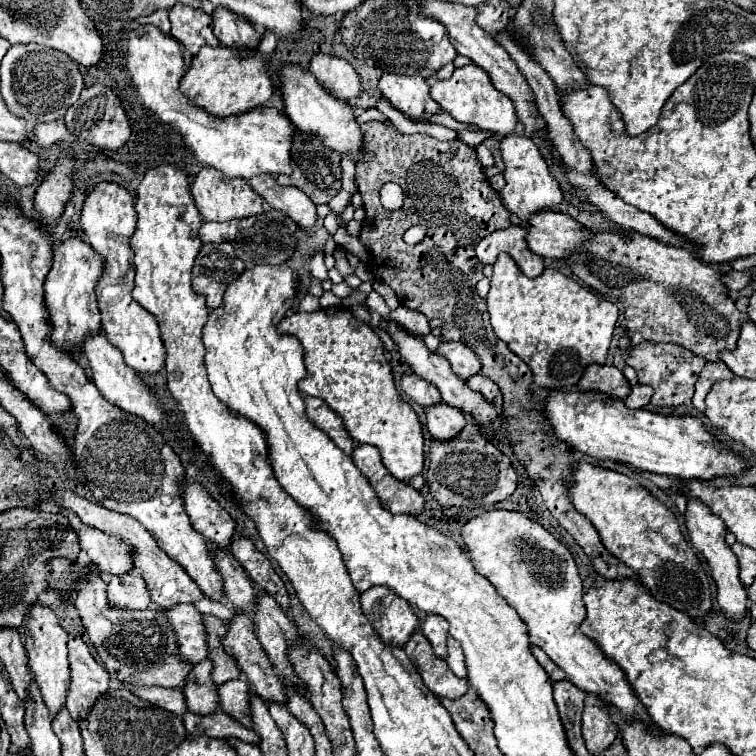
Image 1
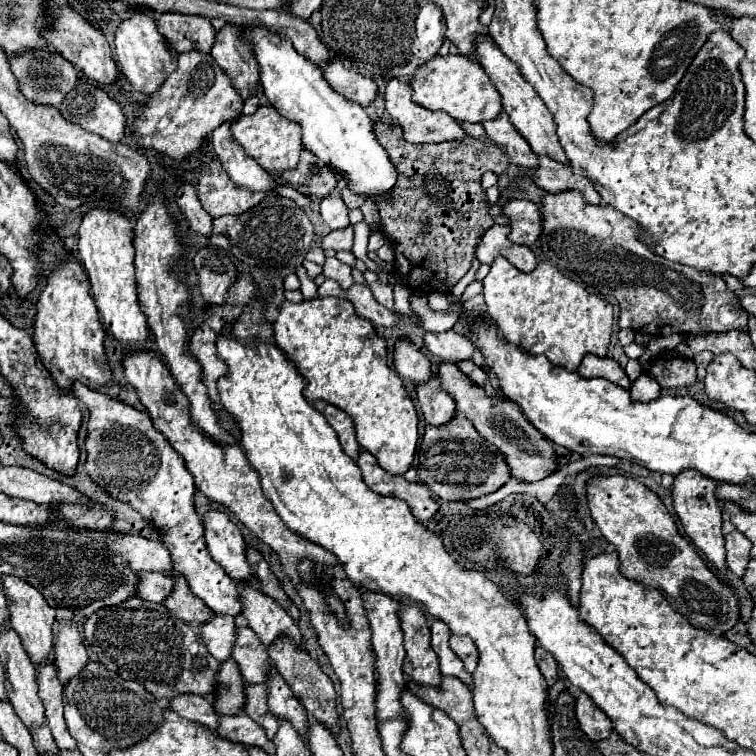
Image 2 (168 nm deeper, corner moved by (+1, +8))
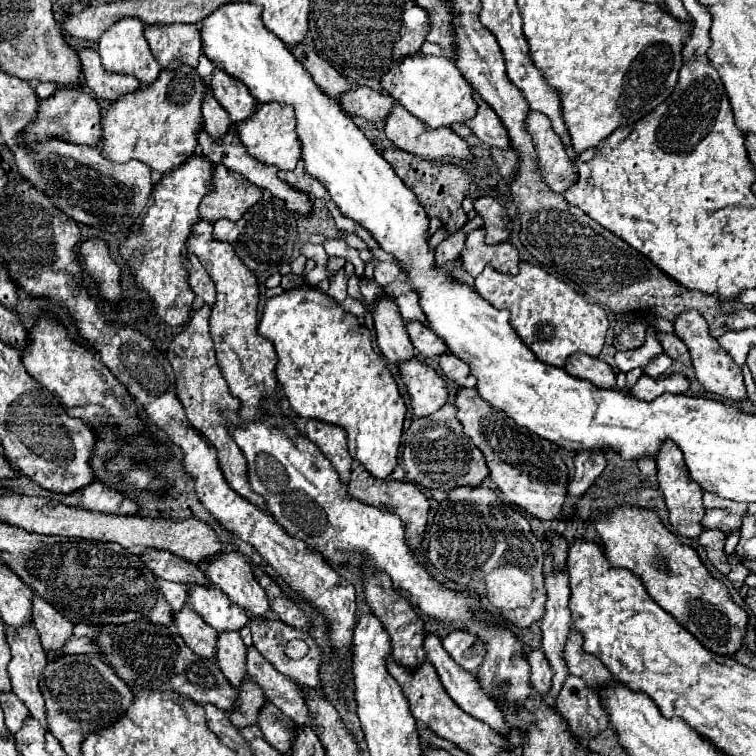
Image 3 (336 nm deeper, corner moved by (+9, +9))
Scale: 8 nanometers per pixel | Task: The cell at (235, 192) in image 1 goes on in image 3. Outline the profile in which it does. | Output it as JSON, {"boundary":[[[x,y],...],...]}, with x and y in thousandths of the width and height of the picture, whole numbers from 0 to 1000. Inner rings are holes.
{"boundary":[[[287,217],[282,220],[279,254],[263,270],[263,286],[269,291],[284,294],[292,288],[316,291],[327,275],[345,265],[345,251],[327,238],[311,238],[306,228]]]}

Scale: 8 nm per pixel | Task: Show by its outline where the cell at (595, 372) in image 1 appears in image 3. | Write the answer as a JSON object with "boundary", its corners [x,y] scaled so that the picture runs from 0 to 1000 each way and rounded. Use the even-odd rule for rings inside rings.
{"boundary":[[[758,468],[750,474],[747,489],[761,500],[784,505],[792,513],[813,513],[811,487],[792,474],[782,474],[776,468]]]}

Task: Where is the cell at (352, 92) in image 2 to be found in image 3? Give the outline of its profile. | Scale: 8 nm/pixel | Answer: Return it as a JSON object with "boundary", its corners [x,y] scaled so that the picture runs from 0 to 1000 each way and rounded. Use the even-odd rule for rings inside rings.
{"boundary":[[[464,114],[464,119],[448,127],[451,143],[464,153],[480,153],[485,159],[507,159],[517,148],[517,127],[496,122],[485,114]]]}

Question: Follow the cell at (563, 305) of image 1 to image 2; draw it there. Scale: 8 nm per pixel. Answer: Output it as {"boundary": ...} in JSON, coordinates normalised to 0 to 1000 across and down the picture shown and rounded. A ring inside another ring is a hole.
{"boundary":[[[657,340],[649,351],[647,364],[639,372],[642,380],[642,401],[649,422],[657,425],[660,438],[673,454],[687,454],[702,470],[721,470],[729,480],[747,485],[750,491],[763,491],[769,475],[776,467],[790,472],[800,472],[803,456],[808,451],[808,430],[811,430],[811,403],[803,398],[776,388],[766,374],[750,369],[726,348],[713,348],[702,361],[689,361],[681,356],[668,340]]]}

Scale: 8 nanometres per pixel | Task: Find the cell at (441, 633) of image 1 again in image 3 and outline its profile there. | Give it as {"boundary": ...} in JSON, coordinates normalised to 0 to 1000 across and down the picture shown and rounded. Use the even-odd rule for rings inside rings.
{"boundary":[[[565,839],[560,854],[562,854],[565,873],[575,881],[575,886],[578,886],[578,892],[581,892],[586,907],[591,910],[594,921],[607,931],[607,937],[612,937],[612,939],[615,939],[618,944],[623,944],[626,950],[634,950],[634,952],[644,955],[644,958],[647,958],[649,963],[655,963],[657,968],[668,971],[673,963],[671,963],[671,958],[668,958],[668,950],[665,950],[663,937],[655,931],[655,926],[649,926],[649,923],[636,913],[636,907],[631,905],[631,899],[628,899],[626,892],[620,892],[618,886],[612,886],[607,878],[602,878],[602,876],[597,873],[597,868],[594,868],[594,865],[586,860],[586,854],[583,854],[583,844],[581,844],[578,839]]]}

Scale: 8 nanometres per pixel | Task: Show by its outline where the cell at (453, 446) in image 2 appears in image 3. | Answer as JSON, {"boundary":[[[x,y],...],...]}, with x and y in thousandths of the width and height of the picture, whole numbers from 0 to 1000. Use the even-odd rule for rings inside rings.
{"boundary":[[[591,532],[583,542],[570,550],[549,553],[536,574],[533,585],[533,614],[538,635],[549,638],[565,648],[597,651],[597,646],[623,643],[631,646],[647,630],[644,611],[634,593],[612,577],[610,558],[602,553],[602,537]]]}

